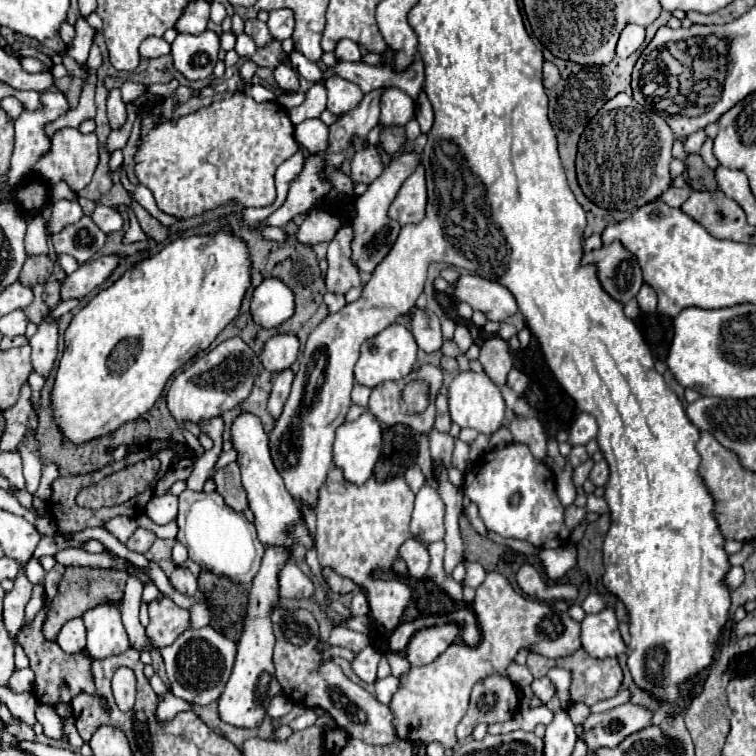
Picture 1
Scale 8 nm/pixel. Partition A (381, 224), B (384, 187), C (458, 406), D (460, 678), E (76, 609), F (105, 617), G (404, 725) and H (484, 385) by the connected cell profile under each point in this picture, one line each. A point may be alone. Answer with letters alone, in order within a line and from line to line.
A B
C H
D G
E
F

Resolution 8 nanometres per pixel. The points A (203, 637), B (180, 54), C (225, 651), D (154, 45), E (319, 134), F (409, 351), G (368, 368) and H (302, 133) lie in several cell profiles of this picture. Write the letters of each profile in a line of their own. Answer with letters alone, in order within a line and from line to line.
A C
B
D
E H
F G

